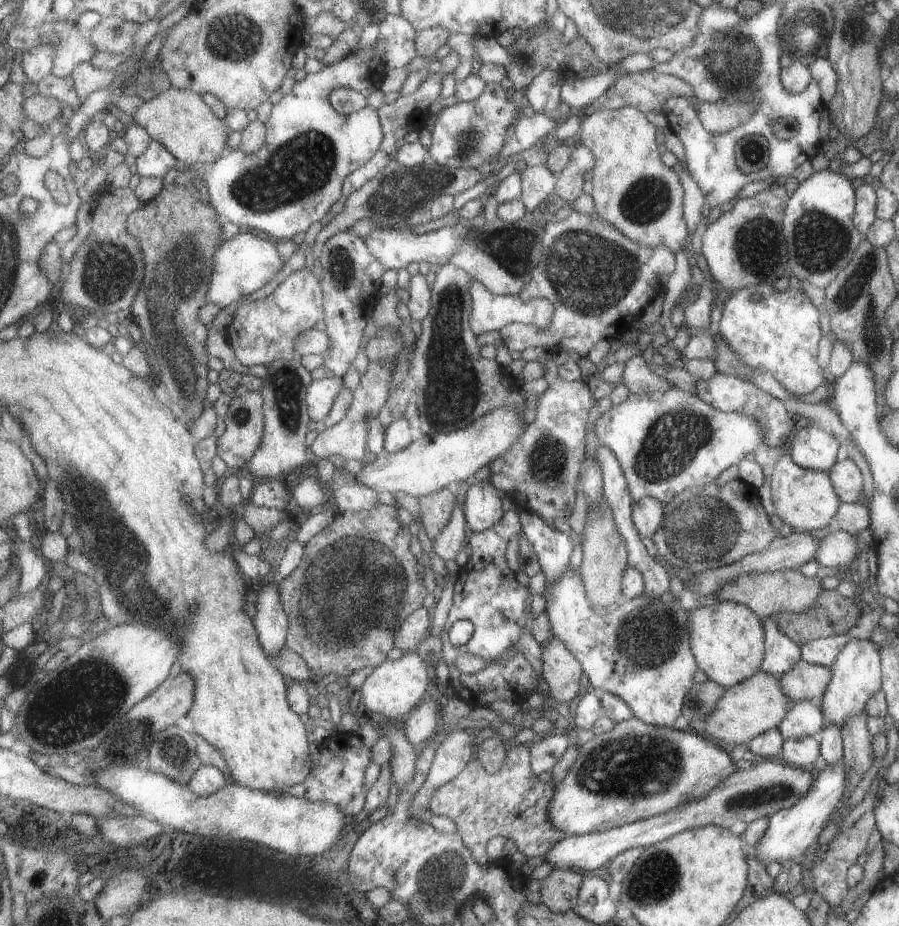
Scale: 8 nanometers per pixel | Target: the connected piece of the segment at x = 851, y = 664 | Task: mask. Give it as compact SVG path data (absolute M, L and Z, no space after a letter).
M849 640L839 654L831 668L831 680L823 692L821 712L823 712L823 726L841 726L849 716L861 714L865 702L881 690L881 656L879 648L871 640Z

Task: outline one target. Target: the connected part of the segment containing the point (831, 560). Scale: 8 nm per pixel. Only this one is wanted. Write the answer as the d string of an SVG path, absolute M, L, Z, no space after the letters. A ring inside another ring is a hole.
M827 532L827 536L815 540L817 540L817 550L813 560L817 560L825 568L833 566L839 570L843 564L847 566L861 548L857 538L847 532Z

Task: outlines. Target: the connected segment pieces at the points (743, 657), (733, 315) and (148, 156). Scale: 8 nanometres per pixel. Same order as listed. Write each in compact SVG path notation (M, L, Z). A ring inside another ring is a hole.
M719 600L717 604L709 602L705 608L693 610L691 636L699 668L709 676L709 680L725 686L725 690L737 686L739 682L745 682L761 670L765 656L765 632L761 618L747 606Z
M759 284L733 292L721 308L723 318L715 326L715 334L745 368L759 374L771 374L791 396L797 398L803 398L817 386L825 384L823 370L815 364L817 342L821 340L819 316L823 312L821 308L815 308L805 294L795 290L775 292L771 284Z
M151 142L151 146L147 148L147 152L137 158L137 164L135 164L135 170L139 176L153 176L153 178L165 178L167 172L171 168L175 168L177 164L177 156L171 154L171 150L161 144L161 142Z

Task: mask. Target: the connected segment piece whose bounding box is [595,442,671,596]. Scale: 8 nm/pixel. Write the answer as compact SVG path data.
M597 442L595 460L599 462L601 472L603 472L603 480L605 480L605 484L603 484L603 486L605 486L603 494L605 494L605 500L607 500L607 504L609 504L611 510L613 510L617 530L619 530L619 534L623 536L625 546L627 546L627 550L629 550L629 566L631 566L631 568L637 568L637 570L643 572L645 582L647 582L647 592L649 592L649 594L653 594L653 596L667 596L667 594L671 594L671 588L669 588L669 584L671 584L671 576L669 576L669 572L665 570L665 566L657 564L657 562L651 558L651 554L647 552L645 544L641 542L643 536L641 536L641 532L637 530L635 520L633 520L633 506L635 506L635 500L633 500L633 496L631 496L631 492L629 492L627 478L625 478L625 474L623 474L623 466L621 466L619 458L615 456L615 452L613 452L611 448L601 446L601 442Z

